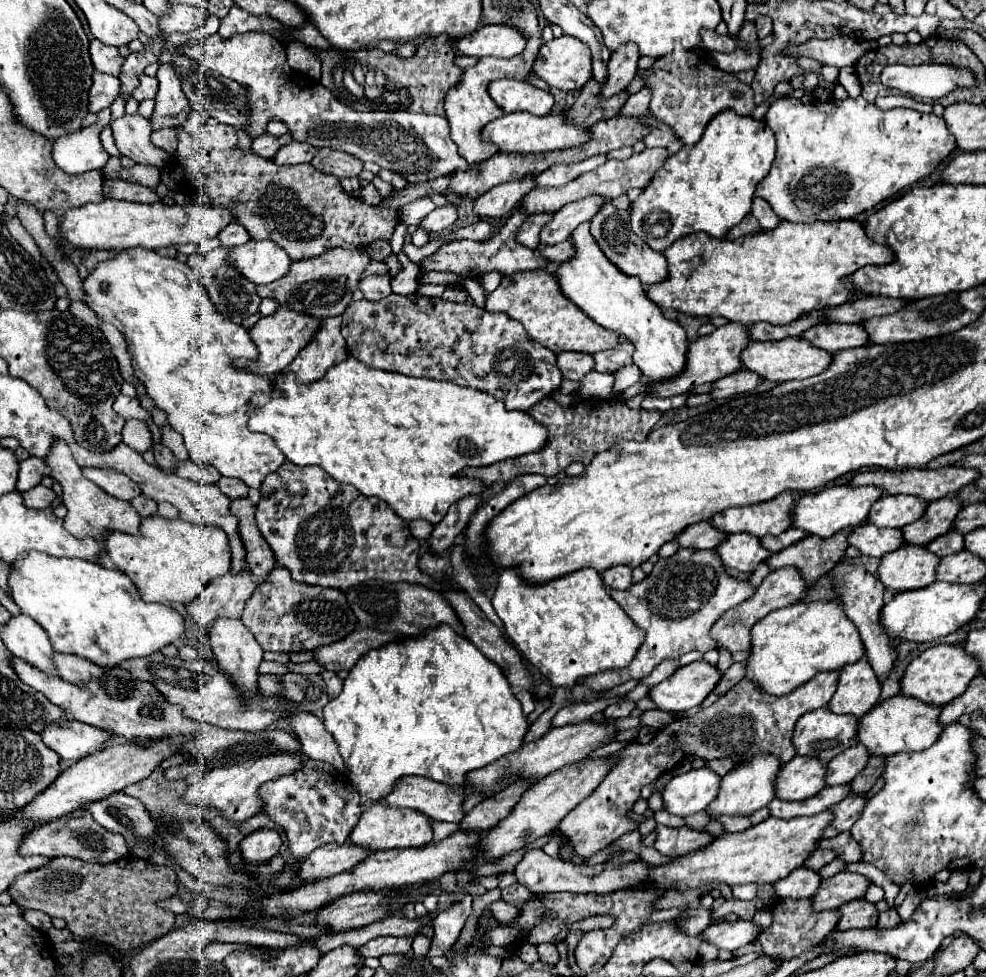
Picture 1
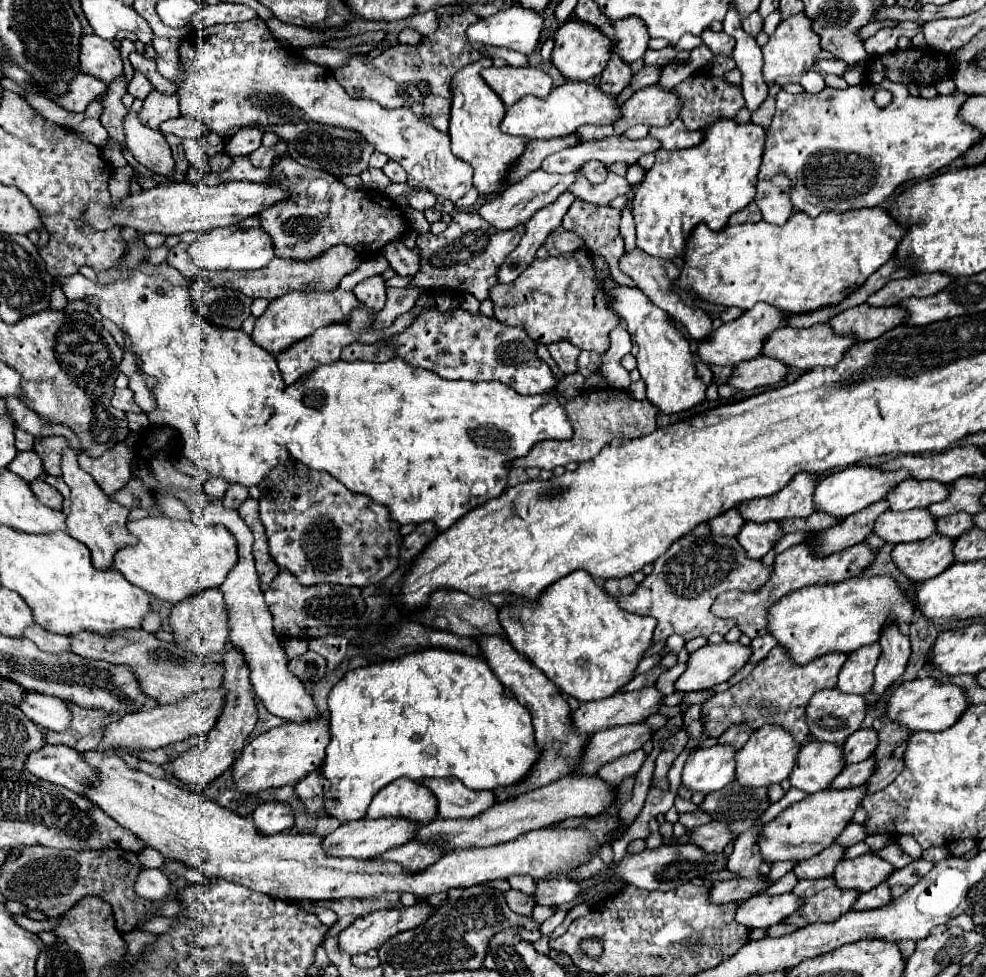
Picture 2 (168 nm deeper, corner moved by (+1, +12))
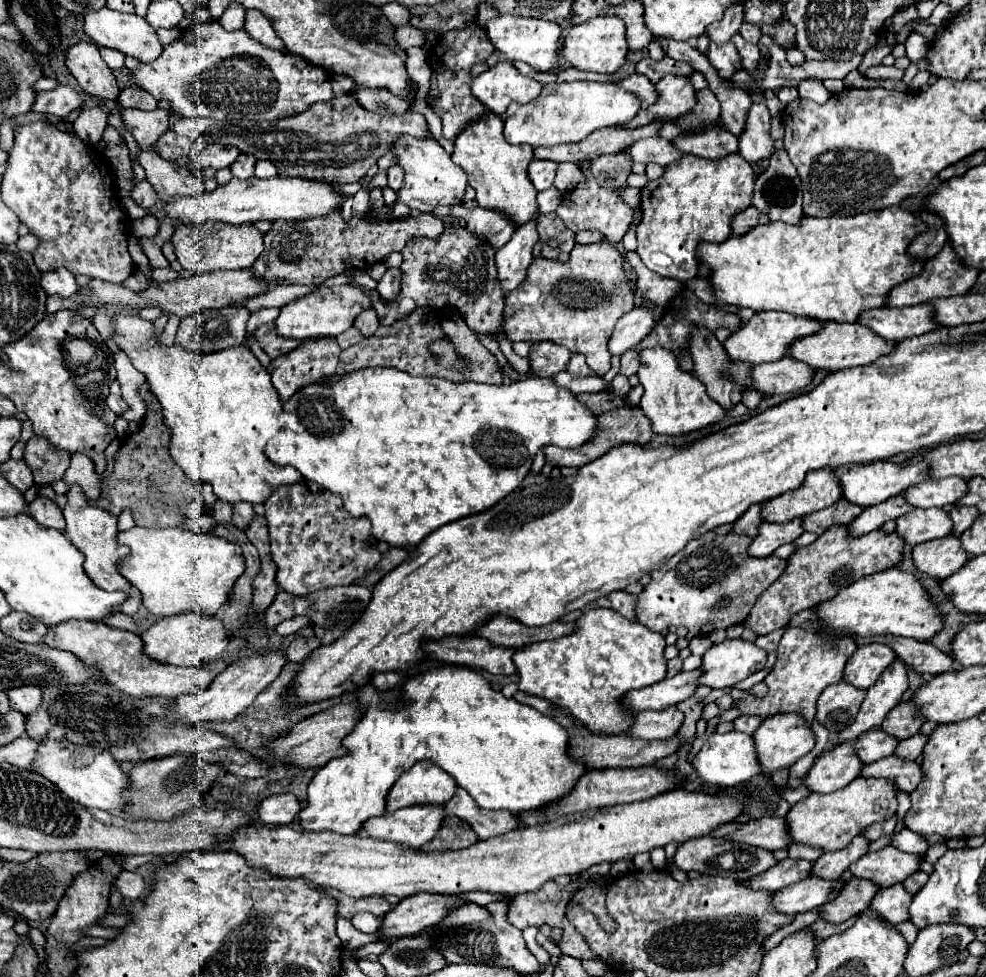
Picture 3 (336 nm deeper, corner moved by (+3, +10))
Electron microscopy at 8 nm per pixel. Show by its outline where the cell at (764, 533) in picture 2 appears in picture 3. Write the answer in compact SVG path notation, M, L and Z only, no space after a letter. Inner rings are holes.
M795 518L787 524L763 522L763 528L759 528L759 536L749 546L749 556L765 558L765 556L771 556L779 546L793 542L795 538L799 538L805 532L801 522L803 522L803 518Z

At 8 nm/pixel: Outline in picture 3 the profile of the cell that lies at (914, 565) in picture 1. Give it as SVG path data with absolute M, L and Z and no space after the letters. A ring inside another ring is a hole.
M955 536L923 542L913 548L915 566L921 572L935 576L939 580L955 574L959 568L965 566L967 560L969 560L969 554L961 548L959 538Z

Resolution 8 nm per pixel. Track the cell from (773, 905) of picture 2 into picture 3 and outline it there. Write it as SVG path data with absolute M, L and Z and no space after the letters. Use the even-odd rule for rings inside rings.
M809 876L805 880L799 880L779 892L773 894L773 906L783 914L799 914L813 908L823 906L825 902L839 892L843 886L841 880L823 880L819 876Z

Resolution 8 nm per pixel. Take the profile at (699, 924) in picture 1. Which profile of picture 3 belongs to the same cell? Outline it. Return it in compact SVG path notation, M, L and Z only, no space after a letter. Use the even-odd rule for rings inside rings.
M785 858L783 862L777 862L773 868L763 872L763 876L755 876L747 880L747 886L755 890L767 890L767 892L777 892L789 884L795 884L803 878L807 878L813 870L815 862L809 860L791 860Z

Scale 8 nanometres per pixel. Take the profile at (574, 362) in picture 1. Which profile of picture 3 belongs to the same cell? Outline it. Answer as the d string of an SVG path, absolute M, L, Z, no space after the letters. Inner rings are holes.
M539 342L533 344L529 350L529 364L531 364L531 374L545 378L545 376L555 376L561 370L565 370L565 364L569 362L571 354L567 348L561 348L551 342Z

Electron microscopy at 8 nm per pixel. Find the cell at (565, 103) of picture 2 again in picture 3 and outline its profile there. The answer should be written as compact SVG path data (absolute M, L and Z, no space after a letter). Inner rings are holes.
M561 82L561 84L547 84L543 86L537 100L531 100L527 104L511 102L505 112L505 140L509 144L529 144L529 146L555 146L555 144L575 144L583 138L587 138L591 132L605 128L605 126L617 126L627 124L641 108L641 100L633 94L623 90L615 84L601 84L601 82Z

